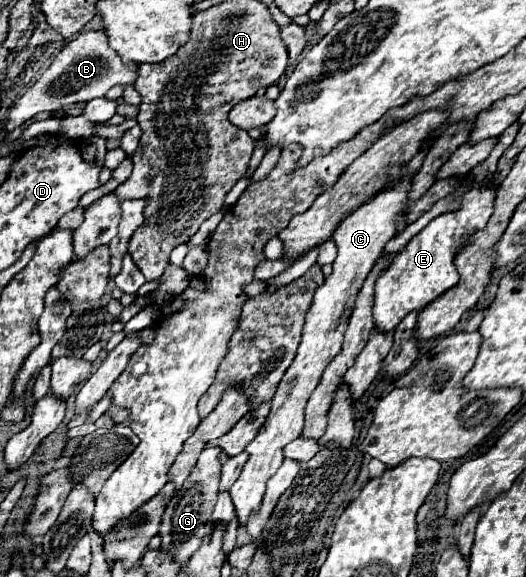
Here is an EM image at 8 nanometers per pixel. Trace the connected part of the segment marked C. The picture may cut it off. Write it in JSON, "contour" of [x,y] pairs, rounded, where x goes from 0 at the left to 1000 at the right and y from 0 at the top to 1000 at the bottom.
{"contour":[[[785,302],[766,305],[743,326],[728,329],[728,336],[717,336],[705,350],[675,364],[675,371],[667,371],[667,378],[660,378],[660,385],[652,385],[652,392],[637,399],[633,416],[641,419],[644,437],[633,454],[633,475],[618,482],[618,492],[603,499],[599,506],[595,527],[580,551],[576,589],[568,596],[565,617],[527,669],[527,683],[515,693],[519,707],[515,707],[515,718],[508,721],[508,735],[500,735],[500,745],[492,745],[489,759],[466,776],[473,783],[470,808],[462,811],[454,832],[443,839],[435,853],[458,912],[470,908],[481,887],[492,887],[508,832],[530,815],[530,808],[542,797],[538,776],[572,756],[580,700],[587,697],[587,686],[603,672],[625,627],[648,610],[652,575],[660,568],[660,555],[648,555],[648,551],[660,551],[660,544],[667,544],[667,527],[679,513],[679,503],[686,499],[702,468],[713,461],[717,447],[728,440],[728,426],[755,406],[759,374],[766,374],[774,364],[774,350],[778,350],[774,336],[781,329],[781,312],[785,312]]]}

